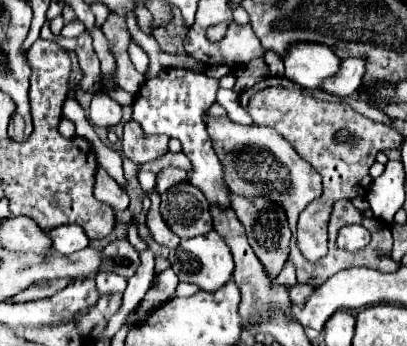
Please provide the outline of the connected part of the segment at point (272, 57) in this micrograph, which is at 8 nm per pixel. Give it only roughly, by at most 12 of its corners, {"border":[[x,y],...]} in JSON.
{"border":[[266,50],[268,70],[272,76],[284,76],[282,58],[274,50]]}

